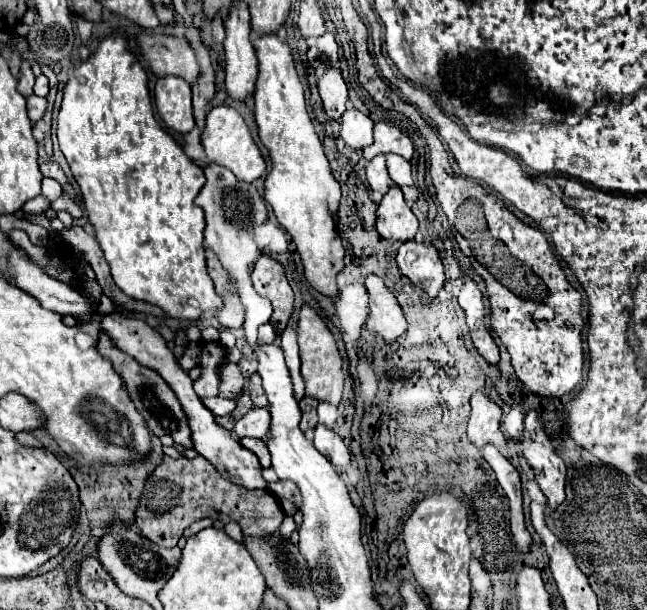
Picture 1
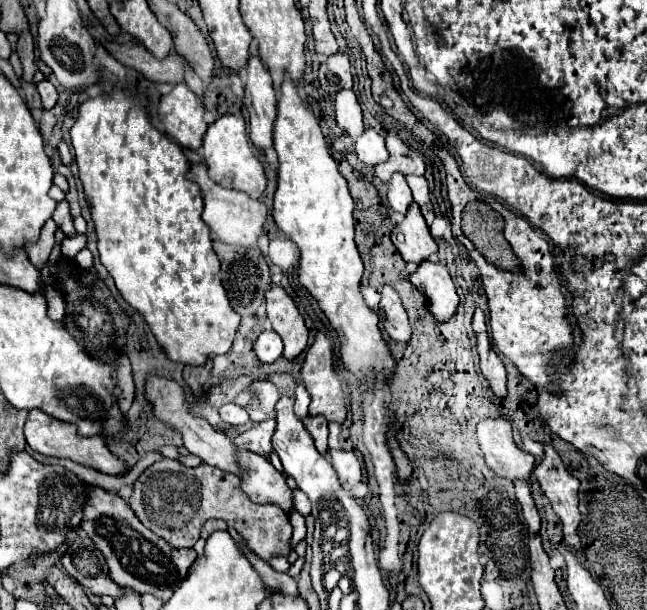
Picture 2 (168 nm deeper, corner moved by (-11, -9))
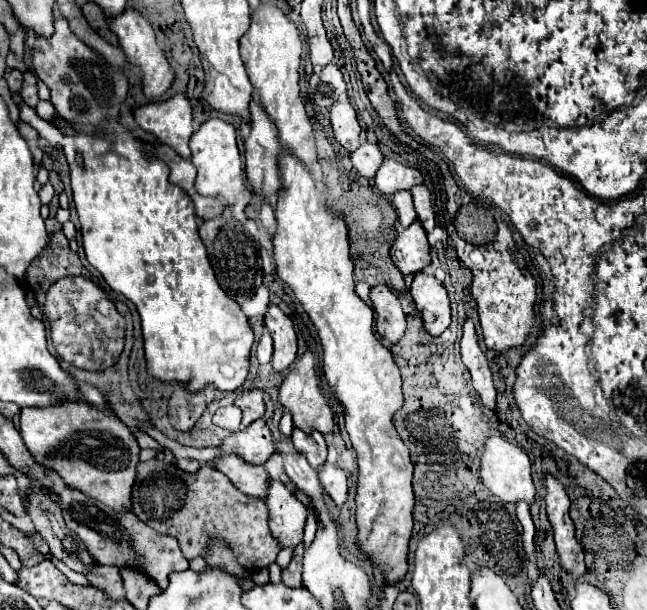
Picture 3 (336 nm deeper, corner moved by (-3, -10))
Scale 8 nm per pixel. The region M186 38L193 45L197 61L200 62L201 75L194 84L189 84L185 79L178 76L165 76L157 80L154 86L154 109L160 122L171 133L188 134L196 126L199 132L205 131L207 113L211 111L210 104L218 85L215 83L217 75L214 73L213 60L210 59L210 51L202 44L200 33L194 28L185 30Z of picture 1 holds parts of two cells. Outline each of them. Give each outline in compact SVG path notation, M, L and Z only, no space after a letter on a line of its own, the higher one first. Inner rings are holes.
M187 28L185 34L187 40L193 45L197 61L200 62L200 78L192 84L192 111L195 126L202 133L205 131L207 113L212 109L210 102L218 89L215 83L217 75L214 73L210 51L202 44L199 31Z
M165 76L154 86L154 109L171 133L188 134L196 126L192 111L192 84L178 76Z

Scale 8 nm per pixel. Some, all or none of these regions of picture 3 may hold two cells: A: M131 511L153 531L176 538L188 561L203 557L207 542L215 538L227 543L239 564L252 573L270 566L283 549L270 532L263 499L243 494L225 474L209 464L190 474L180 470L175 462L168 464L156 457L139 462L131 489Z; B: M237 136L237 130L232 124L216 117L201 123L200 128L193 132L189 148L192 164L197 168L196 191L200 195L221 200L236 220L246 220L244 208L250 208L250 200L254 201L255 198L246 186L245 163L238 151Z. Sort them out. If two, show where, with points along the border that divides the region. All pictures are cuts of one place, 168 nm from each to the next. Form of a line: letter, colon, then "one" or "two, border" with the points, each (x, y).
A: one
B: one

